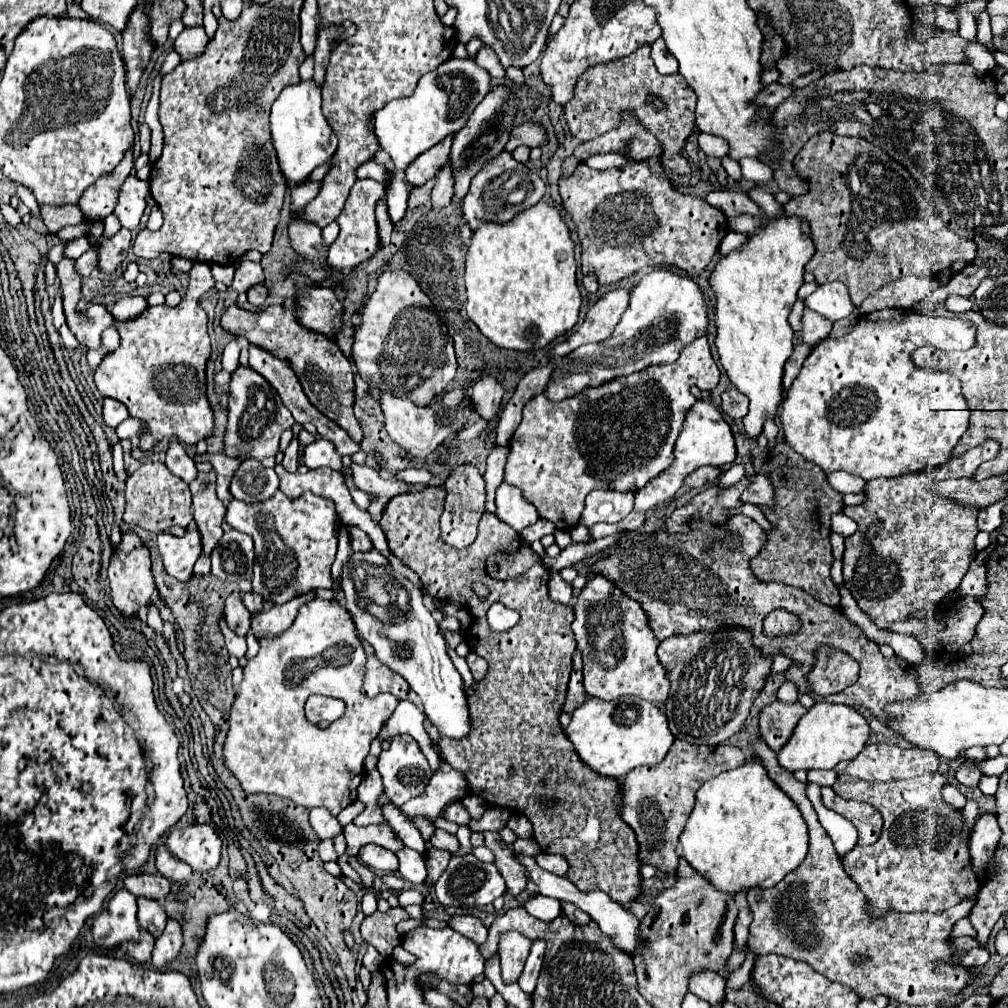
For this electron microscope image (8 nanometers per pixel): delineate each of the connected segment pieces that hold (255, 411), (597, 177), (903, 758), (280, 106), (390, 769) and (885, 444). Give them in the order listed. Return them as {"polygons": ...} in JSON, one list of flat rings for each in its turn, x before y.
{"polygons":[[[239,367,231,377,229,391,229,425,225,435,225,453,239,459,257,459,265,467,275,467,275,455,279,451,279,437,285,429,293,427,295,419,289,409,279,401,279,395,259,373,249,367]],[[625,155,625,159,627,163,623,167,603,171,589,169,587,165,579,163,571,177,559,181,563,207,577,227,583,277,593,273,599,285,615,285,617,281,641,271,643,267,659,265,677,267,689,277,697,277,719,249,721,239,727,235,727,217,719,209,711,207,705,199,685,195,677,191,667,179,651,173,647,161,635,161,629,155]],[[869,743,855,759,837,765,835,771,839,775,851,775,867,781,893,781,893,779,909,779,923,773,935,773,937,767,939,767,939,755,927,749,903,749,891,743]],[[301,81,299,85,287,87,271,107,269,125,279,169,287,185,305,183,311,171,327,163,337,149,337,137,321,113,321,89,313,81]],[[395,735,391,737,391,745,389,749,381,751,379,755,379,763,377,763,377,771,381,773,381,779,383,779,383,789,385,793,389,795,391,803,393,805,403,805,405,801,421,795,431,779,431,769,429,769,429,763,425,759,425,755,421,753,417,741,409,735]],[[881,309,861,317,845,337,817,343,791,389,785,393,779,419,787,445,807,461,819,465,827,475,833,471,847,471,871,481,877,477,935,471,951,459,953,447,969,427,971,411,935,411,933,391,961,391,961,381,955,375,917,367,911,353,923,345,935,345,937,349,971,349,971,345,975,345,973,341,975,327,971,323,927,317,911,309]]]}

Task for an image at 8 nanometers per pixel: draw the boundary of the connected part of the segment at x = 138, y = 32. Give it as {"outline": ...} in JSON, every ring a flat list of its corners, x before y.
{"outline":[[139,5,135,13,131,13,131,21,127,29,123,31,123,55,127,65,127,89,133,93,137,89,137,83,143,75,143,69,149,63,149,57,153,53,153,45,147,37,147,15,143,11,145,7]]}

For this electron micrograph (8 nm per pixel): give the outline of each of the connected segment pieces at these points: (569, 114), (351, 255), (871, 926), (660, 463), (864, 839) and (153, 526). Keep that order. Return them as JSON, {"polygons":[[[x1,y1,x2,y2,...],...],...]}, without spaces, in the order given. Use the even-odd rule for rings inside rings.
{"polygons":[[[645,45,643,49,637,49,631,53,631,57,619,57,615,61,597,63,589,67,575,83,575,95,565,105,565,119,567,125,579,141,591,141,611,127,619,123,619,113,625,109,631,109,641,123,663,143,663,155,661,163,663,167,673,175,687,175,691,173,689,161,681,155,681,149,685,147,687,137,693,131,695,125,695,91,683,81,683,77,677,75,661,75,657,73,651,57,651,47],[659,97,663,101,663,107,657,109,653,105,653,99]],[[357,179,355,185,351,187,351,193,349,193,349,199,345,203,345,209,337,217,337,223,341,227,339,237,329,247,329,255,327,255,327,261,329,261,329,265,333,269,337,269,341,273,349,273,361,261,371,259,373,253,377,253,377,249,379,249,379,235,377,235,375,207,377,207,377,201,383,197,383,189,385,189,385,185,377,183,375,179]],[[763,739,751,741,751,755,765,765,771,781,799,807,809,827,809,851,805,861,779,885,767,891,751,889,751,893,747,893,753,913,747,947,755,955,777,953,805,961,829,981,853,989,861,999,885,995,889,1001,908,1005,925,1005,928,999,954,1002,967,983,967,971,961,965,947,965,947,943,953,925,969,915,973,901,961,901,939,915,927,911,909,915,887,913,883,919,873,921,865,913,867,903,861,889,845,873,841,857,835,853,831,839,805,795,805,783,797,781,793,773,779,769,775,761,777,753,771,751],[859,957,867,961,859,965]],[[705,337,685,345,679,359,669,365,653,365,639,373,619,377,601,385,599,389,587,389,579,397,559,403,547,401,547,397,533,397,523,409,523,421,517,427,505,467,505,481,521,489,523,497,535,505,541,519,551,521,557,529,571,529,579,523,583,513,583,501,593,489,615,491,639,491,653,477,663,473,673,461,673,445,681,433,687,411,697,401,691,395,691,385,701,389,713,389,719,383,719,369,711,357]],[[823,787,821,799,823,799,823,805,827,805,827,809,837,811,839,815,843,815,847,821,851,821,857,827,859,845,871,845,879,839,881,815,873,807,861,801,845,801,839,795,835,795,831,787]],[[145,461,129,479,125,487,125,513,123,521,127,525,139,525,151,533,163,533,179,525,187,529,193,521,191,515,191,491,185,481,179,481,163,463]]]}

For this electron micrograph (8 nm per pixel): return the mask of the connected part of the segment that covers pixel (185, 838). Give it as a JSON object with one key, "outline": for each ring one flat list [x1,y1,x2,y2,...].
{"outline":[[209,825,173,827,167,831,167,847,179,859,189,863,193,871,211,871,221,857,221,839]]}

